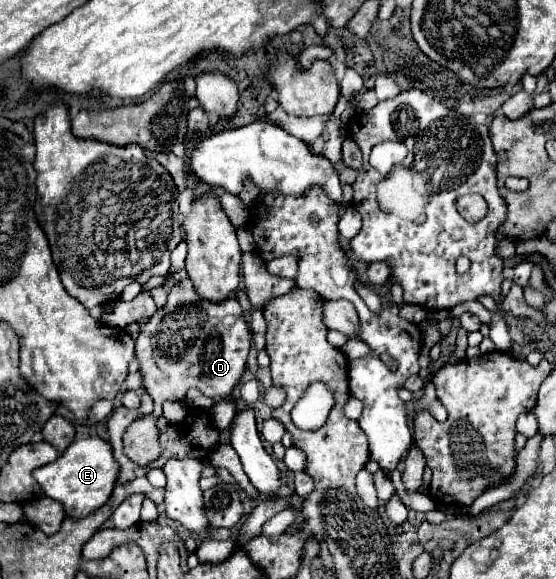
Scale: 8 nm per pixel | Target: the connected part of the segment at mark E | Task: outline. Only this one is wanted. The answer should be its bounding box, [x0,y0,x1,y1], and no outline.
[33,437,117,519]

